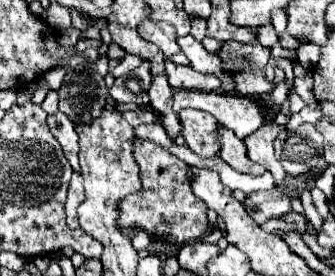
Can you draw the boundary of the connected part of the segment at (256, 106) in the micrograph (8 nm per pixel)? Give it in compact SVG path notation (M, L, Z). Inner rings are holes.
M177 91L173 95L173 109L201 109L211 113L221 125L229 127L237 137L247 137L259 129L267 117L265 105L257 97L225 95L225 93L187 93Z

